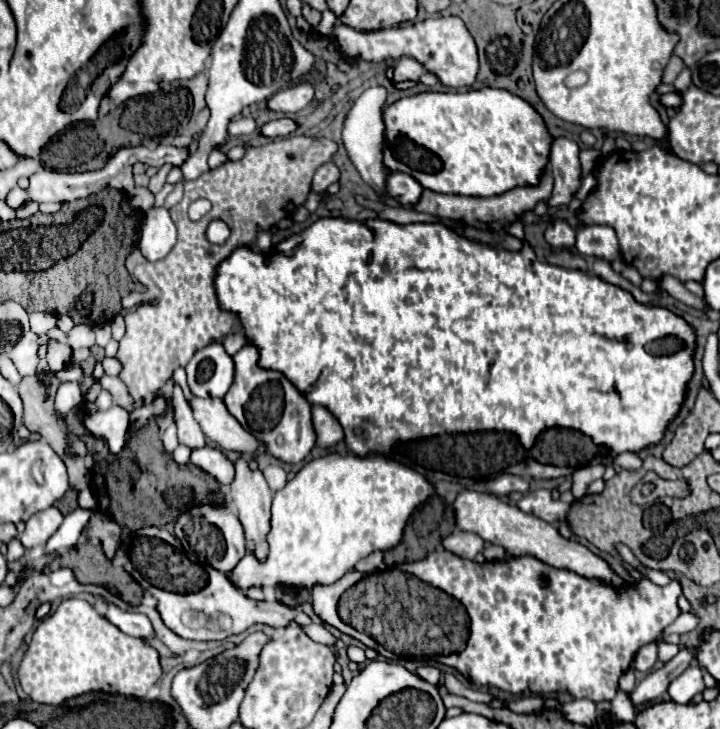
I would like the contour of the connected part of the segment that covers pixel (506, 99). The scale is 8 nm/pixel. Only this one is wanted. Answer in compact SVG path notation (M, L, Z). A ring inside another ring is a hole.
M480 88L470 92L424 92L402 98L384 110L388 146L384 166L390 172L406 172L424 188L462 196L498 196L518 186L538 186L548 164L552 136L542 116L508 90Z

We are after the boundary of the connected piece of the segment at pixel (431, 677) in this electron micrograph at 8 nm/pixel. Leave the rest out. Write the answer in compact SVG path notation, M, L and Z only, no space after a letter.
M422 666L422 668L416 670L416 674L418 674L420 678L424 678L426 682L430 682L430 684L438 684L438 682L440 682L440 676L442 676L436 666Z

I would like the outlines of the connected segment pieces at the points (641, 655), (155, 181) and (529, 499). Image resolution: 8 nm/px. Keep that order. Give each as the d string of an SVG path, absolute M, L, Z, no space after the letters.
M648 644L648 646L642 646L634 658L634 668L640 670L640 672L650 672L654 668L658 660L658 648L656 644Z
M165 164L160 168L156 175L151 177L148 188L153 194L158 193L163 188L166 183L166 177L172 167L173 166L170 164Z
M540 488L540 490L534 490L534 492L528 492L520 502L518 502L518 508L522 512L528 512L528 514L534 514L546 522L556 522L556 520L564 520L566 518L566 512L568 512L568 504L556 500L552 500L550 496L550 488Z

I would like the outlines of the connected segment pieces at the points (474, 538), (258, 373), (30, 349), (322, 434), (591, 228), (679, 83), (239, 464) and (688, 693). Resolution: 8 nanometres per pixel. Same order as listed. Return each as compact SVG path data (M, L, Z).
M456 530L452 532L448 538L442 540L444 548L458 554L460 558L474 558L478 552L482 552L484 548L484 540L478 534L472 532L464 532L464 530Z
M246 344L238 354L234 354L234 364L236 364L236 376L234 376L234 384L230 386L228 394L224 396L224 404L228 408L228 412L244 426L244 430L252 432L252 428L246 422L244 416L244 406L250 400L250 396L254 394L254 390L270 380L278 380L280 372L274 370L264 370L258 364L260 352L254 344Z
M28 332L20 338L20 342L12 348L12 352L8 356L16 364L18 372L22 376L28 376L28 374L34 374L38 368L38 360L40 360L38 352L40 352L38 336L34 332Z
M312 406L312 420L314 420L316 436L318 436L318 446L330 448L344 438L344 430L342 430L340 422L328 408Z
M588 224L576 234L576 250L582 256L598 256L608 262L620 256L620 244L612 226Z
M685 67L683 71L679 74L674 82L674 87L680 92L683 93L691 85L691 71L689 68Z
M240 456L236 460L236 478L228 490L228 496L232 500L232 504L236 506L236 514L238 520L242 522L244 534L246 534L246 544L248 550L260 560L264 562L264 558L268 558L268 530L270 530L270 504L272 504L272 490L268 488L264 476L260 470L252 470L250 464L244 460L244 456Z
M688 666L680 678L676 678L670 688L668 688L668 694L674 702L678 704L686 704L692 700L692 694L696 692L702 692L704 690L704 682L702 682L702 672L698 666Z

